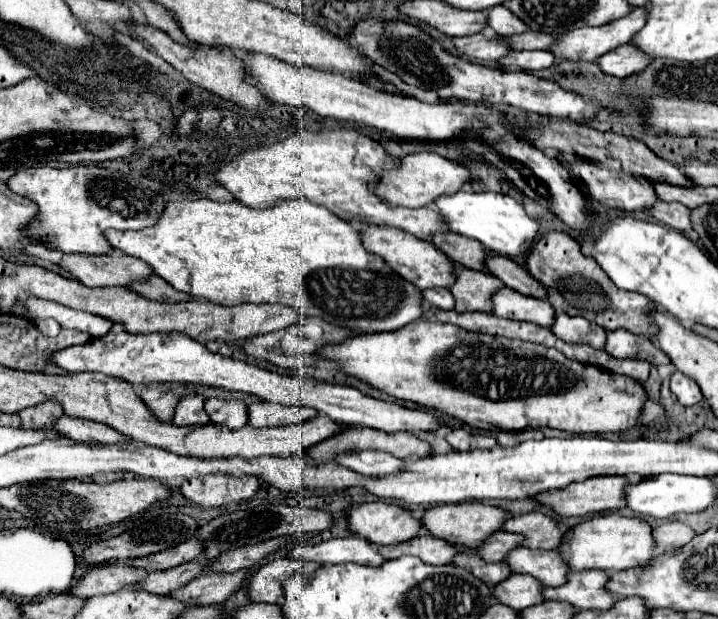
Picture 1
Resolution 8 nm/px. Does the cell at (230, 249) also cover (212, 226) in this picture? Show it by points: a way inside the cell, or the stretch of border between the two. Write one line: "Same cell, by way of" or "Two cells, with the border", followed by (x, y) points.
Same cell, by way of (219, 249)

